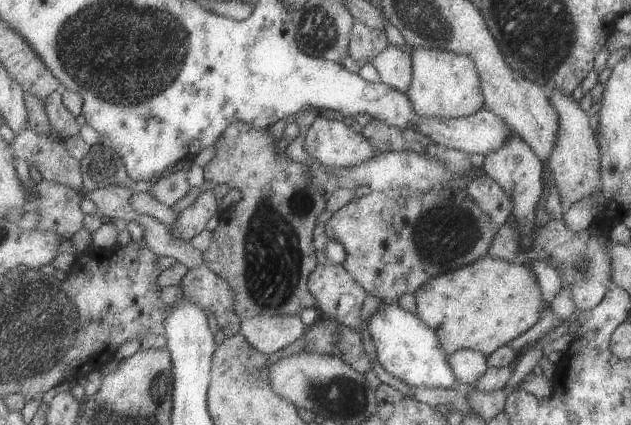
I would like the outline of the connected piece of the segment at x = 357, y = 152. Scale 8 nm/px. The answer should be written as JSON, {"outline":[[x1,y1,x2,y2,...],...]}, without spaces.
{"outline":[[318,116,305,131,305,155,326,167,350,169,380,153,364,135,354,132,344,122]]}

